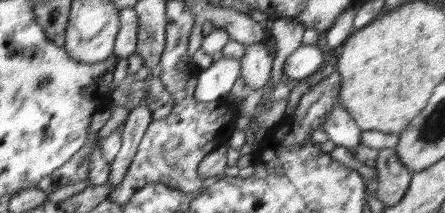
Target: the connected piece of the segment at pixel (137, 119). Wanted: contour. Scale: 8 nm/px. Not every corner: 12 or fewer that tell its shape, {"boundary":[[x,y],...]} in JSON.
{"boundary":[[143,101],[123,124],[121,148],[110,164],[108,182],[125,179],[151,111]]}

